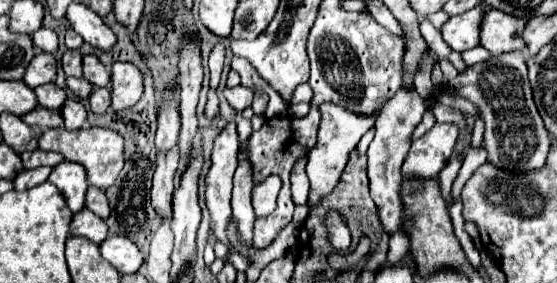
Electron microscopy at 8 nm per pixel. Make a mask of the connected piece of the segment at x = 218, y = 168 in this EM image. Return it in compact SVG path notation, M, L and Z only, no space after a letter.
M230 122L214 140L212 150L212 168L206 176L206 206L212 216L212 232L216 238L230 246L226 238L226 228L232 218L230 194L232 194L232 176L238 166L238 132L236 124Z

